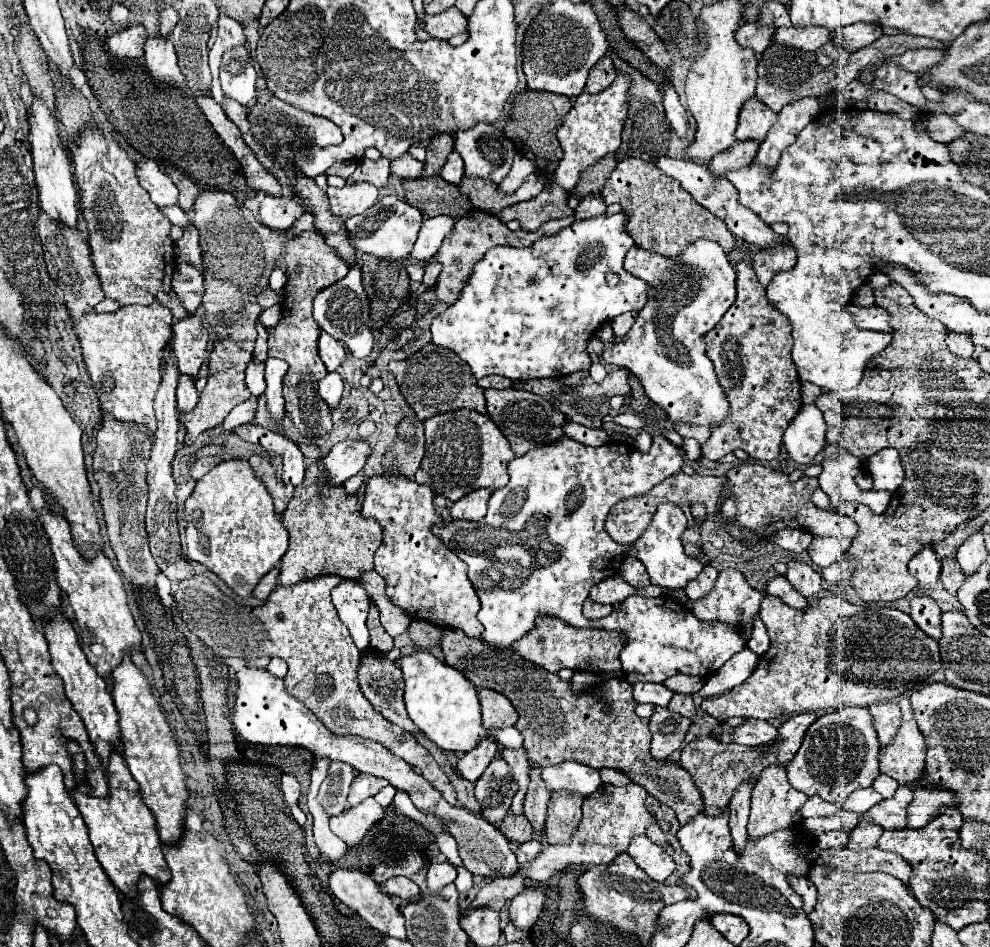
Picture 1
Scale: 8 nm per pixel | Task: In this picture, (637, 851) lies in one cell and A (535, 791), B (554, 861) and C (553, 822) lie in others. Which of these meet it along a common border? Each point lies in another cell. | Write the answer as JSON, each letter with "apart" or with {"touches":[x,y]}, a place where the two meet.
{"A":"apart","B":{"touches":[632,839]},"C":"apart"}

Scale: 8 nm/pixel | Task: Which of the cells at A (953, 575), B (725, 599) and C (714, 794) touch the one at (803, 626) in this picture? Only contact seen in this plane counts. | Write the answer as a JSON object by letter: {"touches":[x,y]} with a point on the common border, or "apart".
{"A":"apart","B":{"touches":[760,603]},"C":{"touches":[804,712]}}

